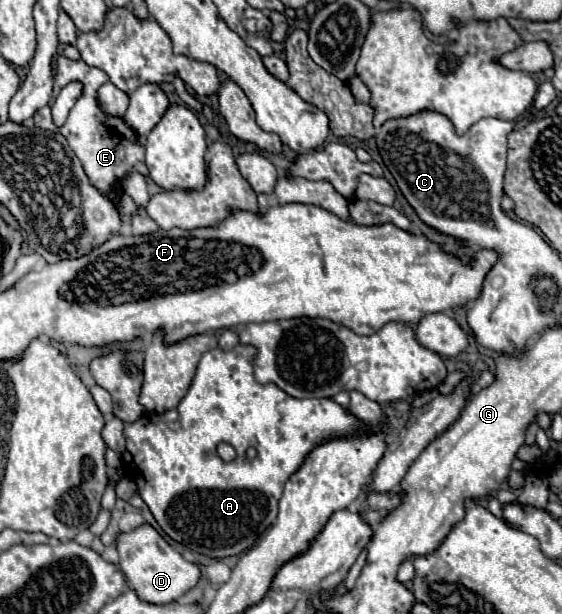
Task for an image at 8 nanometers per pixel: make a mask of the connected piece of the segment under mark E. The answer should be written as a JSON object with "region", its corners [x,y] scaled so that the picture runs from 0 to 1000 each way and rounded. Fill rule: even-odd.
{"region":[[[105,91],[101,94],[101,117],[98,117],[98,150],[105,150],[109,140],[119,140],[123,134],[144,134],[148,137],[148,153],[137,160],[133,173],[126,176],[123,189],[119,189],[119,199],[112,205],[98,205],[94,202],[94,192],[91,192],[91,166],[66,179],[59,195],[62,195],[62,205],[73,208],[73,212],[94,212],[94,215],[105,215],[119,225],[126,244],[137,251],[137,257],[148,264],[148,274],[151,274],[151,283],[162,290],[162,296],[180,309],[180,316],[187,316],[190,322],[201,326],[201,303],[212,296],[212,290],[219,290],[222,283],[244,277],[258,287],[265,287],[262,280],[262,270],[258,270],[258,244],[254,238],[244,235],[244,218],[233,212],[233,208],[190,208],[187,199],[219,199],[215,192],[205,192],[205,189],[194,189],[180,179],[176,166],[173,166],[173,143],[180,137],[187,137],[194,127],[183,114],[176,111],[165,111],[158,104],[151,104],[148,98],[123,98],[116,91]]]}

